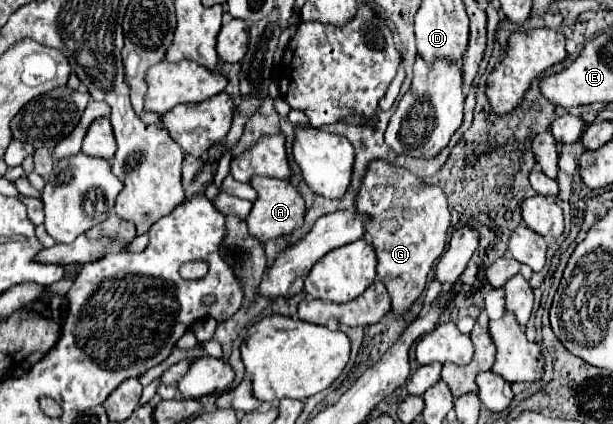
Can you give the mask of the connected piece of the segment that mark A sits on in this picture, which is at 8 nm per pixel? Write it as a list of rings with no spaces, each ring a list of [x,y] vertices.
[[[255,176],[251,180],[251,186],[259,194],[257,202],[253,202],[253,210],[247,216],[249,234],[253,234],[253,238],[257,238],[259,242],[265,244],[267,240],[275,240],[279,236],[291,234],[291,232],[295,232],[297,228],[303,226],[303,220],[305,220],[305,202],[303,202],[301,194],[293,188],[293,184],[289,180]]]

